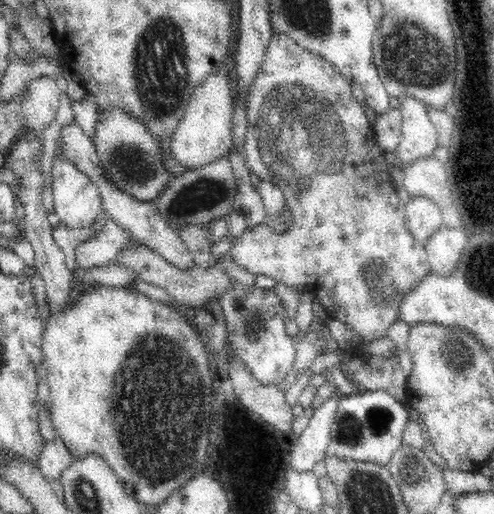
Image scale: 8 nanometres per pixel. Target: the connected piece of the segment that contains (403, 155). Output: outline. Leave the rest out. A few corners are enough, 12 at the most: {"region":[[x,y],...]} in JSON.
{"region":[[400,99],[403,162],[433,156],[439,142],[429,108]]}

